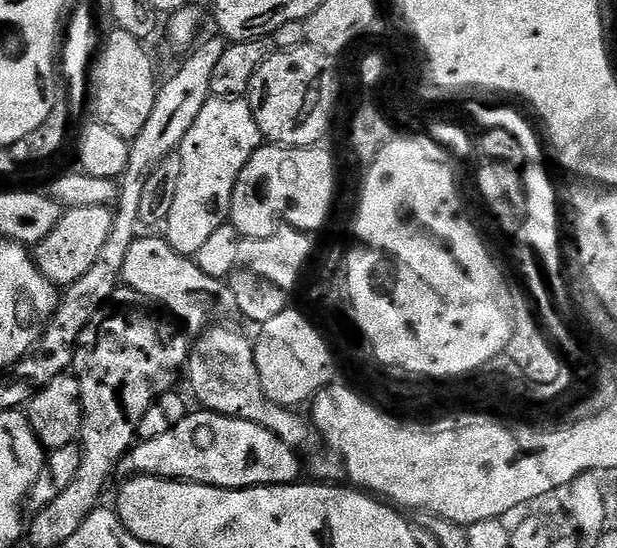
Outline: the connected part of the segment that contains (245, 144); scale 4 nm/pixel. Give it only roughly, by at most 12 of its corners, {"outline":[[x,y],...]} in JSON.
{"outline":[[243,98],[207,99],[177,151],[165,223],[201,252],[265,139]]}

